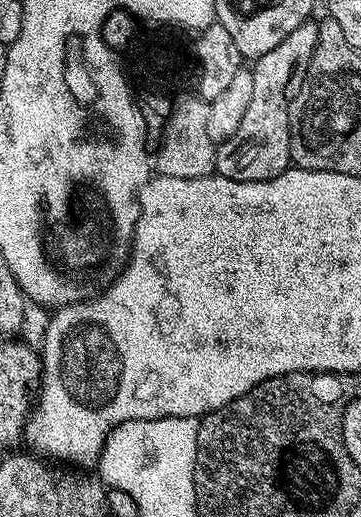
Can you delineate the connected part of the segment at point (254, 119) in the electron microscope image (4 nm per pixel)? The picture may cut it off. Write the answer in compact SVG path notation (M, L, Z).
M309 18L298 26L298 30L290 30L274 50L255 57L254 66L251 65L250 71L254 78L254 91L250 98L250 107L242 118L238 130L230 134L230 138L219 141L216 145L216 170L215 175L225 176L234 182L262 182L282 174L292 164L290 154L290 114L288 105L290 97L296 96L306 78L306 70L310 66L310 58L314 54L314 46L318 46L319 23L315 19Z

